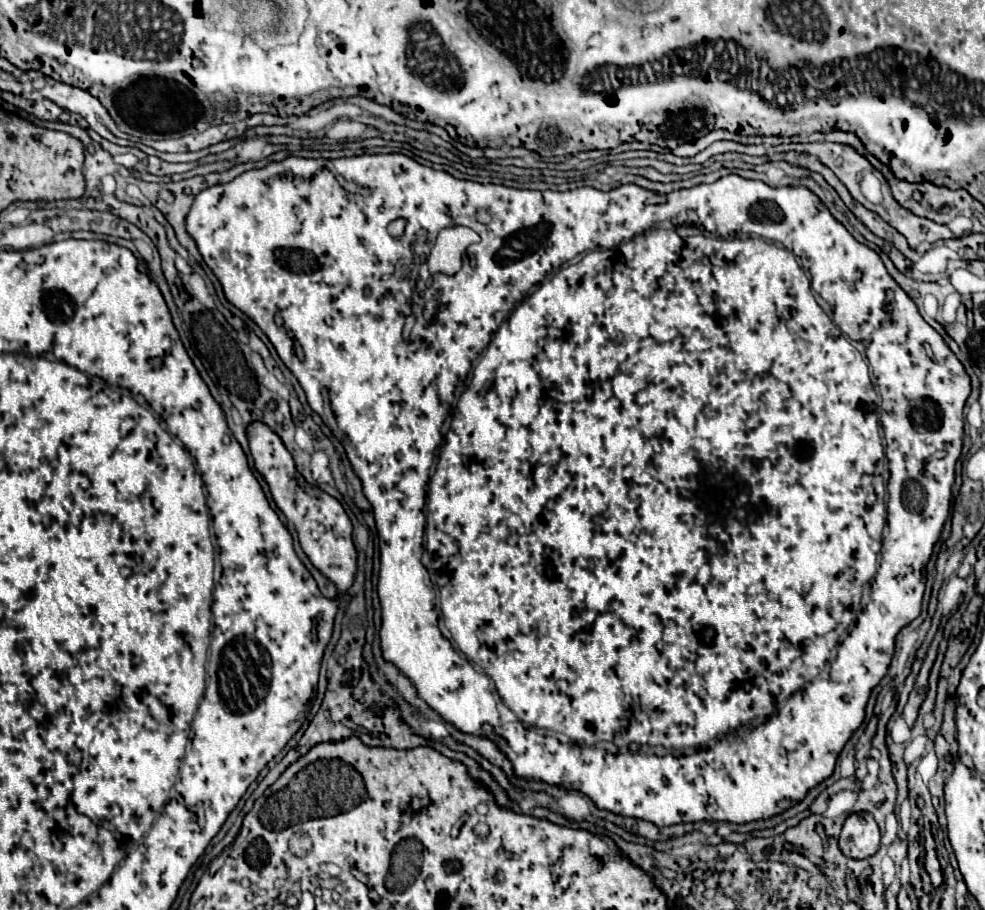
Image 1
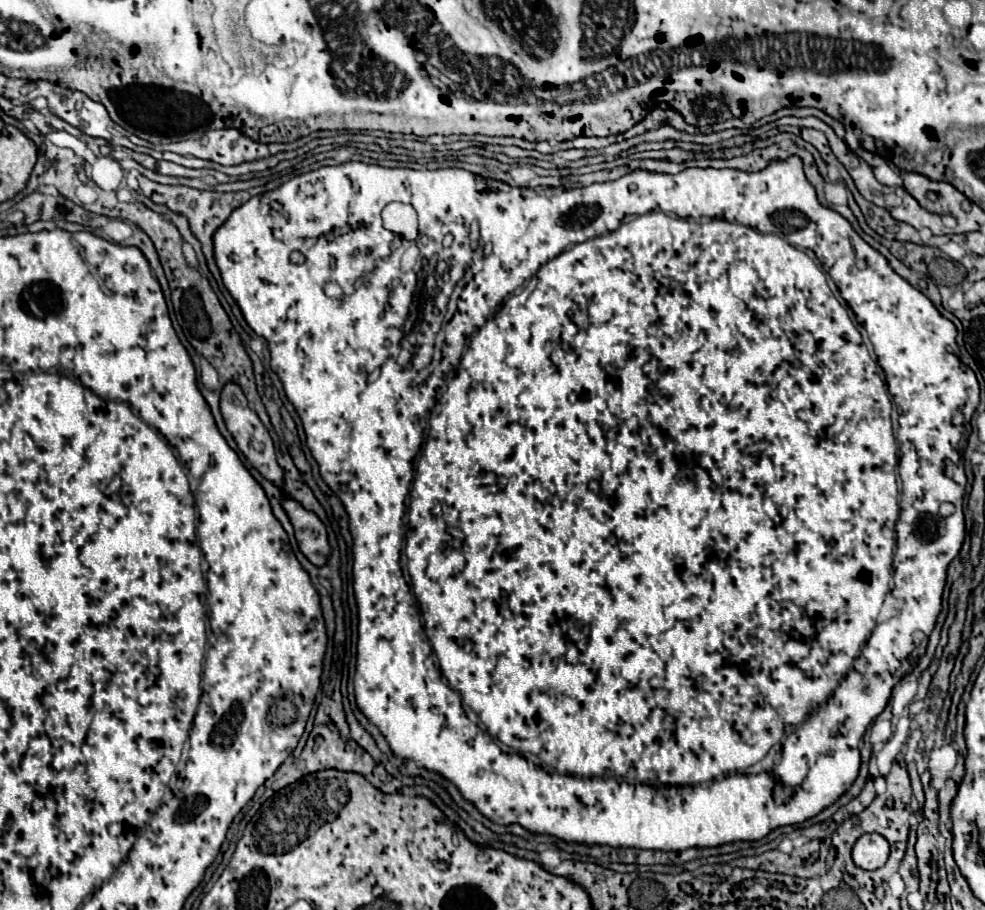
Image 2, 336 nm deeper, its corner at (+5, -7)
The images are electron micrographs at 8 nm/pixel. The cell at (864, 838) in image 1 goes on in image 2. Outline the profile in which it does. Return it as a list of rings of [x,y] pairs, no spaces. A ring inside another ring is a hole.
[[[866,833],[866,835],[862,835],[856,841],[854,849],[852,849],[854,863],[858,867],[862,867],[862,869],[868,869],[868,871],[880,869],[886,863],[888,855],[890,855],[890,845],[878,833]]]

